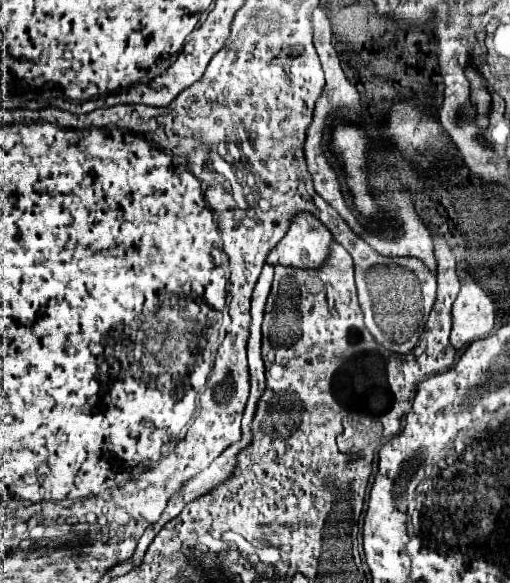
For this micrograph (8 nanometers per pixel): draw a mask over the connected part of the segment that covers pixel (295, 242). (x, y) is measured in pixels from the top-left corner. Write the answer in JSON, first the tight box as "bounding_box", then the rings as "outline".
{"bounding_box":[268,212,332,268],"outline":[[[296,212],[296,216],[292,216],[292,224],[284,240],[280,240],[280,244],[276,244],[276,248],[272,248],[272,252],[268,254],[268,264],[318,268],[328,256],[330,242],[332,242],[332,234],[328,232],[328,228],[324,228],[324,224],[320,224],[320,220],[316,220],[316,216],[308,216],[308,212]]]}

